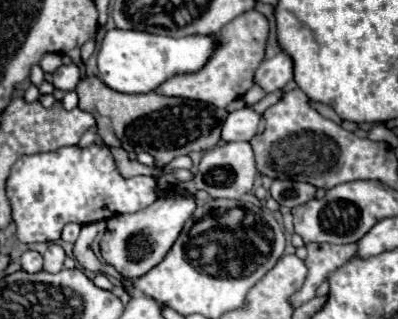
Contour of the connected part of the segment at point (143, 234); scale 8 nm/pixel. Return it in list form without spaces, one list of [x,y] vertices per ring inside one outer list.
[[[162,195],[152,203],[150,207],[134,213],[134,215],[114,215],[110,217],[108,229],[100,241],[102,257],[108,265],[112,265],[116,271],[120,271],[124,277],[136,279],[148,273],[152,267],[156,267],[172,243],[176,241],[178,233],[182,231],[182,223],[192,215],[194,211],[194,197],[184,195]]]

